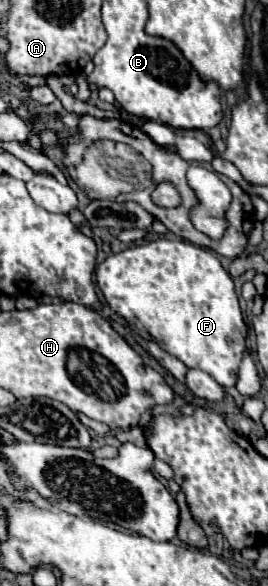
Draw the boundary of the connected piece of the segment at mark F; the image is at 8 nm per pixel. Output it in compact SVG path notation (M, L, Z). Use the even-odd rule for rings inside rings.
M160 236L142 246L132 246L118 254L110 254L104 262L98 264L96 282L98 290L106 298L106 304L126 320L128 328L138 338L156 342L162 350L182 360L188 368L208 372L224 388L236 384L238 368L246 350L248 328L242 320L234 282L224 270L216 252L200 248L188 240Z

